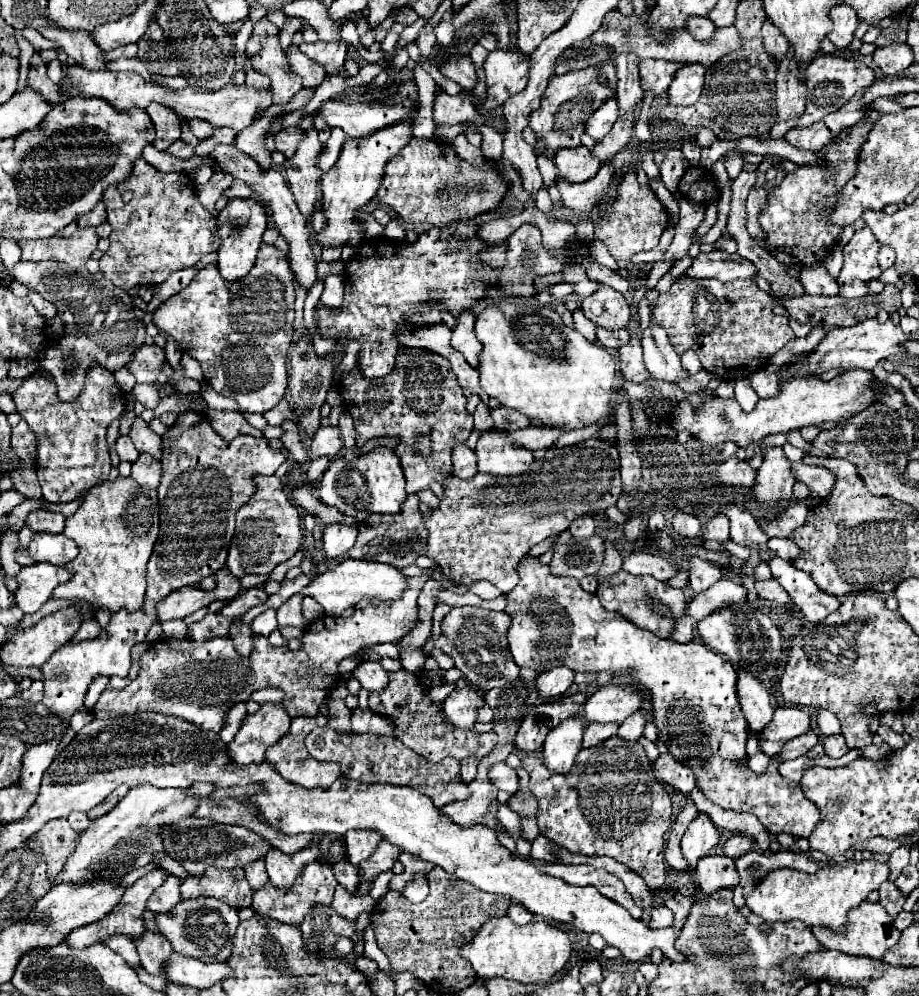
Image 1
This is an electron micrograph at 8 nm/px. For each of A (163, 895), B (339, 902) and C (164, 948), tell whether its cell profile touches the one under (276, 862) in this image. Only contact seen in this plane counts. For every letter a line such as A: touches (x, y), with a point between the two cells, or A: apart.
A: apart
B: apart
C: apart

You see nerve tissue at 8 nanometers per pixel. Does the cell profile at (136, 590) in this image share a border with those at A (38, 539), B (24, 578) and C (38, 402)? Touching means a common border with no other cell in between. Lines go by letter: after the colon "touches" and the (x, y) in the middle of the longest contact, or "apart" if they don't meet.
A: touches (76, 546)
B: touches (63, 583)
C: touches (96, 484)

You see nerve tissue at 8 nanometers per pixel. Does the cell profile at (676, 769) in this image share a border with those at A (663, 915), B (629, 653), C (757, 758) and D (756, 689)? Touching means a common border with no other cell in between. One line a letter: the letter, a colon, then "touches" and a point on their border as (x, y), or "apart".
A: apart
B: touches (685, 765)
C: apart
D: apart

